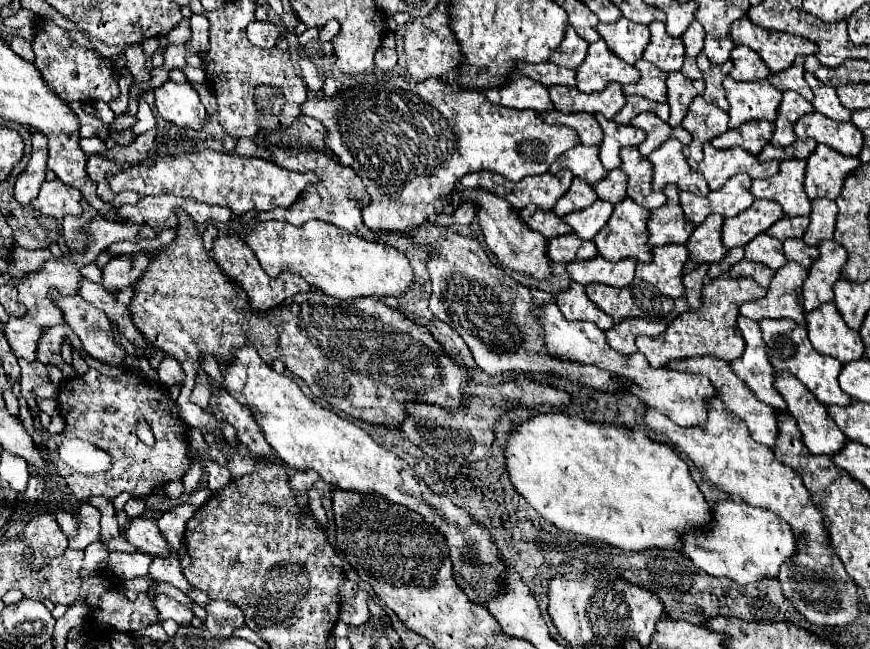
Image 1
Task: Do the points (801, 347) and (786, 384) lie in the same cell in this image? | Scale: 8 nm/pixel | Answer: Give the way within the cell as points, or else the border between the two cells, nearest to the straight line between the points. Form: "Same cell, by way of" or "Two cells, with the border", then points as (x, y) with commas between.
Two cells, with the border (776, 373), (789, 371), (807, 386), (819, 399), (819, 402), (828, 407)

